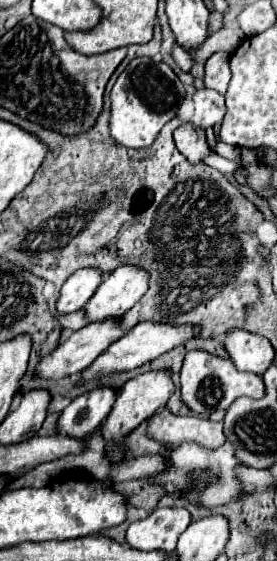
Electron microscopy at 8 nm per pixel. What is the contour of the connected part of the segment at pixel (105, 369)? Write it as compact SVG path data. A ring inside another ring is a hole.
M139 322L133 330L127 332L127 336L119 338L117 342L113 342L113 346L107 348L107 352L103 352L81 376L81 380L95 380L99 378L101 374L109 374L109 372L123 372L123 370L131 370L131 368L137 368L145 362L151 362L155 360L157 356L185 344L187 340L195 338L199 334L199 326L177 326L177 324L165 324L165 322Z

